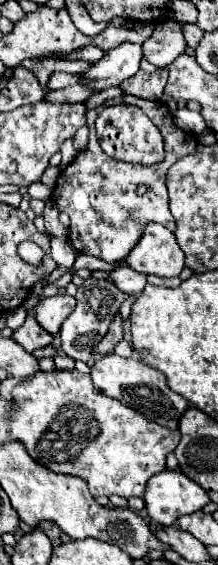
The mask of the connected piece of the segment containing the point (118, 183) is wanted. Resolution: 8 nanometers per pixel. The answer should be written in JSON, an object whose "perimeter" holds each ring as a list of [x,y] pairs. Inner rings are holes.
{"perimeter":[[[122,96],[122,98],[114,98],[114,100],[106,100],[102,106],[88,110],[88,128],[90,128],[90,142],[88,146],[72,160],[70,166],[66,166],[66,170],[62,170],[54,190],[52,190],[52,200],[54,204],[60,208],[60,212],[66,212],[70,216],[70,228],[68,228],[68,238],[72,242],[72,246],[80,252],[80,254],[90,254],[90,256],[98,256],[108,264],[116,264],[128,258],[128,254],[132,252],[132,248],[138,244],[146,224],[156,222],[166,226],[168,230],[176,230],[176,220],[168,208],[168,192],[164,186],[164,178],[168,168],[194,152],[196,140],[192,134],[186,134],[184,130],[180,130],[174,124],[174,118],[168,110],[168,106],[164,102],[152,102],[152,100],[142,100],[136,96]],[[110,104],[134,104],[140,110],[144,110],[144,114],[160,128],[162,136],[164,136],[164,150],[166,150],[166,158],[164,162],[160,162],[158,166],[152,168],[144,168],[144,166],[124,166],[116,160],[112,160],[110,156],[104,156],[104,152],[98,146],[96,140],[96,130],[94,130],[94,120],[98,116],[98,112],[102,112],[104,106]],[[138,184],[148,184],[150,192],[146,192],[144,196],[136,194],[136,186]]]}

